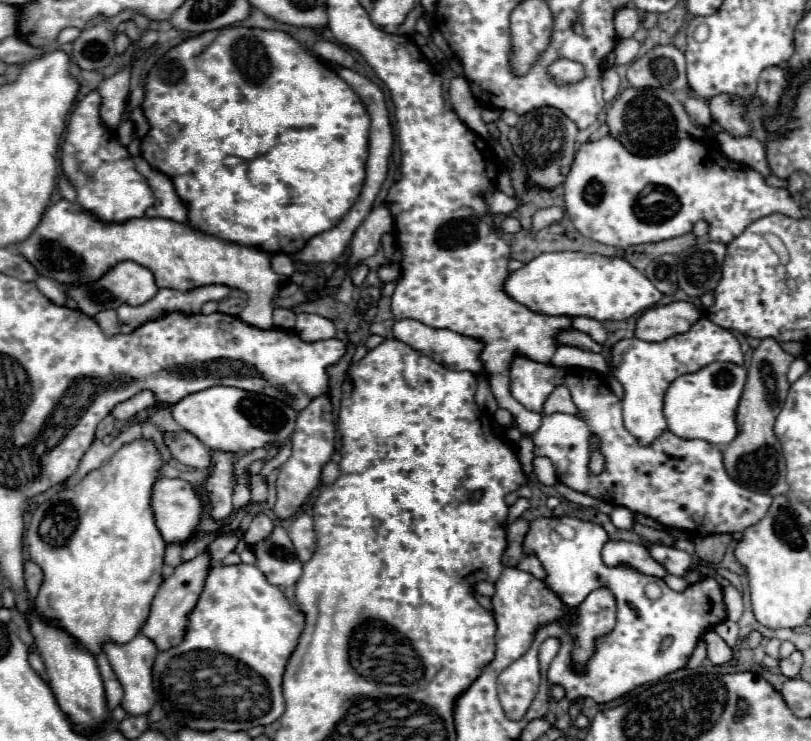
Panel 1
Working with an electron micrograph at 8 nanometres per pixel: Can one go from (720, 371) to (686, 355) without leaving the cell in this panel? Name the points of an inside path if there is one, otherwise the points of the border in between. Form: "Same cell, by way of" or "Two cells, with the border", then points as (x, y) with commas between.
Two cells, with the border (664, 405), (664, 397), (669, 386), (677, 378), (685, 374), (698, 372), (713, 362), (732, 362), (737, 364), (737, 366), (746, 366)

